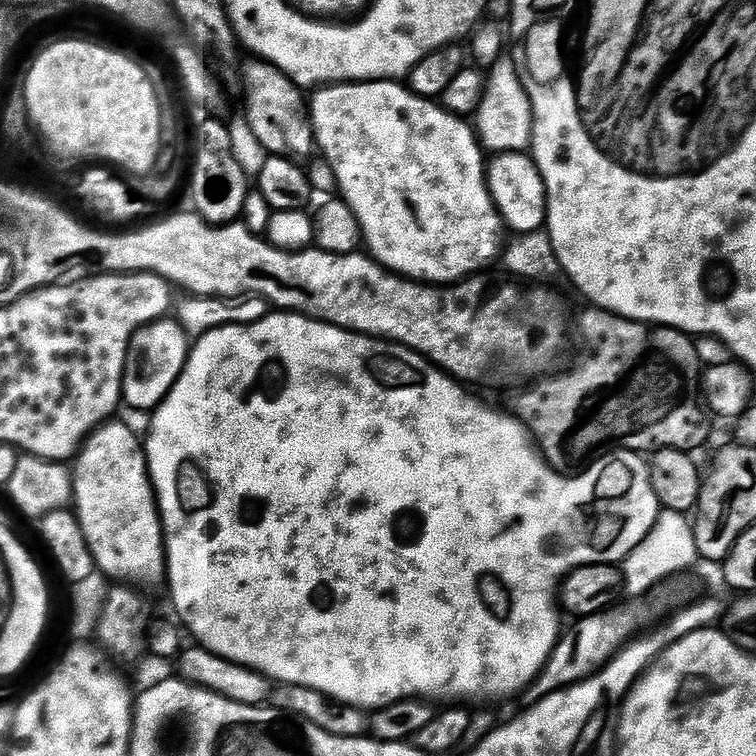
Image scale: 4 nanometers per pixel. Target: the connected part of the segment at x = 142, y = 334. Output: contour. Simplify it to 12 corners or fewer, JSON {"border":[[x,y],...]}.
{"border":[[179,321],[136,332],[123,401],[153,411],[184,369],[190,340]]}

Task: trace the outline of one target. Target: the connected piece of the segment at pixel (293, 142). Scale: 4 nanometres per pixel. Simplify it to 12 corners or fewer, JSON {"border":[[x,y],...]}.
{"border":[[272,64],[248,72],[248,128],[265,153],[317,155],[305,93]]}

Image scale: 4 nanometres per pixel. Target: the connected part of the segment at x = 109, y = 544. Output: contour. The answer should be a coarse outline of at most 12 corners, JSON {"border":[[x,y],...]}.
{"border":[[100,425],[74,511],[101,573],[163,573],[148,453]]}

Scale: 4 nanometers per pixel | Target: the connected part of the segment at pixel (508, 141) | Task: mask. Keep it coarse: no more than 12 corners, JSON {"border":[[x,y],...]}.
{"border":[[515,59],[491,65],[474,117],[489,153],[531,149],[532,107]]}

